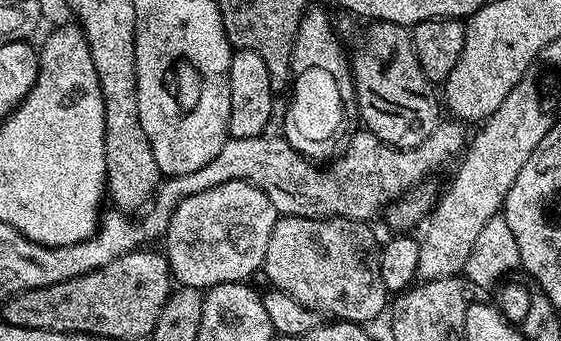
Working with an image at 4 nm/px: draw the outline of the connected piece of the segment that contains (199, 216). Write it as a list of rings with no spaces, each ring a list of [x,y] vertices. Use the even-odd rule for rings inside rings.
[[[227,182],[226,184],[218,184],[214,188],[206,188],[204,192],[198,192],[179,202],[174,208],[172,219],[167,230],[162,235],[162,252],[168,257],[168,263],[172,268],[173,279],[180,286],[193,286],[195,290],[209,290],[211,286],[218,284],[230,284],[231,282],[248,282],[251,279],[251,274],[261,269],[264,265],[264,257],[266,256],[266,244],[270,244],[270,232],[274,232],[274,224],[277,220],[276,209],[274,204],[266,196],[266,192],[262,192],[254,184],[249,182]]]

